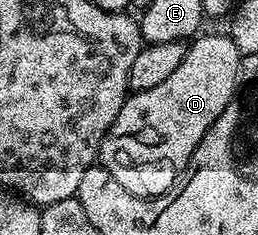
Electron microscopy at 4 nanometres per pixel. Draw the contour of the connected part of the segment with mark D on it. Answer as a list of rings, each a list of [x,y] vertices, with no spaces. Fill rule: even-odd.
[[[228,33],[204,34],[188,43],[183,64],[163,84],[126,97],[119,116],[101,141],[100,165],[135,196],[157,198],[176,184],[195,148],[237,90],[241,51]]]

